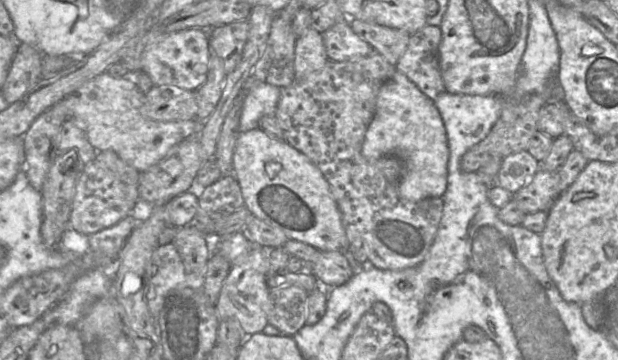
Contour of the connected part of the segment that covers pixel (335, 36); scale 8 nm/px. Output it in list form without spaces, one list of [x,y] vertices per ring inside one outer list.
[[[347,19],[321,33],[329,60],[343,62],[368,56],[375,50],[360,39],[349,26]]]

